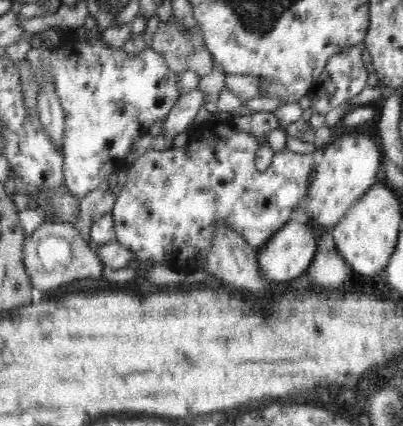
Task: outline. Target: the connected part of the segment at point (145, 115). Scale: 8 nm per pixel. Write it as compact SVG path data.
M95 35L91 38L79 37L73 45L63 45L60 50L51 52L41 47L32 47L26 54L26 60L33 67L35 84L46 82L55 86L65 115L63 176L64 184L71 194L81 199L89 191L99 187L106 177L115 173L115 161L128 158L133 143L148 133L156 122L164 121L180 99L179 74L167 65L165 56L147 48L134 56L127 56L123 51L116 51Z

